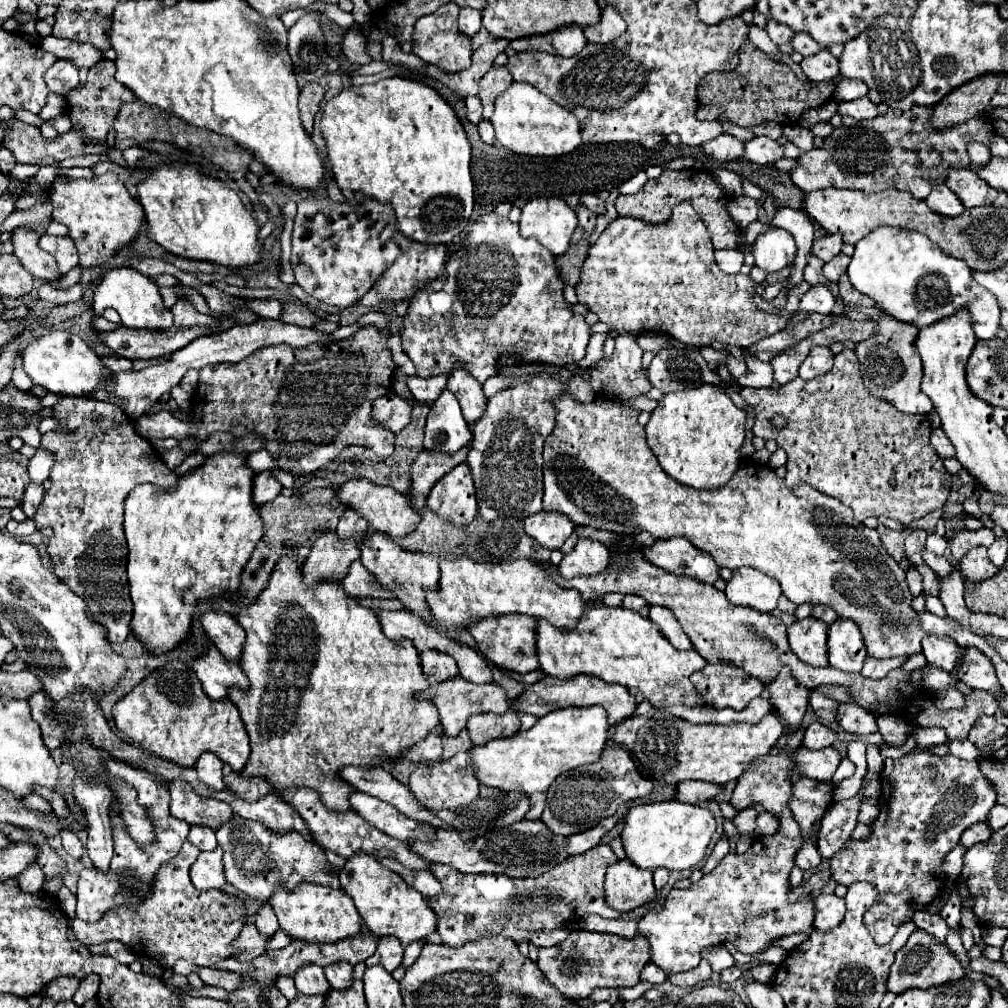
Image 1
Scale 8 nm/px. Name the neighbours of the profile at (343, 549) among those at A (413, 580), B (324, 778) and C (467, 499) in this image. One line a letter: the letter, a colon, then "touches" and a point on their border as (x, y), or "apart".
A: touches (359, 550)
B: touches (317, 583)
C: apart

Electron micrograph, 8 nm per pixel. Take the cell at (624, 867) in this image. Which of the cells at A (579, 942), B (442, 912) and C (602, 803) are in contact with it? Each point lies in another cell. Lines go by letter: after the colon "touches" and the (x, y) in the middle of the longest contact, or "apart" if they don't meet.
A: apart
B: touches (604, 891)
C: apart

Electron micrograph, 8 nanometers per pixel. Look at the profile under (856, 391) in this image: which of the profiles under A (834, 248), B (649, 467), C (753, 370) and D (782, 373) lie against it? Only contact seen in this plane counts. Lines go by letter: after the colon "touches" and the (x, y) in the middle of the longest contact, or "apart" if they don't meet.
A: apart
B: touches (826, 495)
C: touches (756, 387)
D: touches (789, 381)

